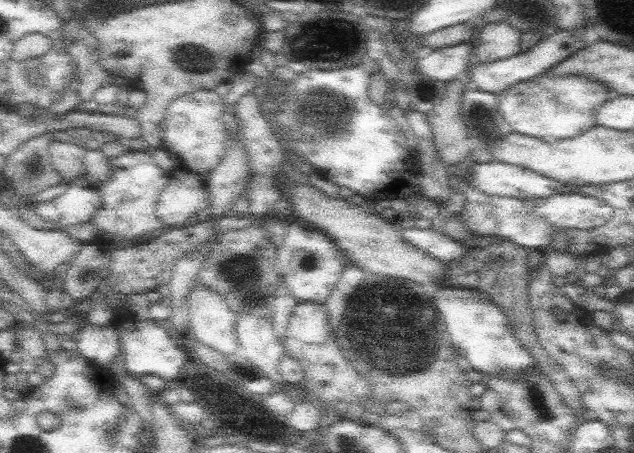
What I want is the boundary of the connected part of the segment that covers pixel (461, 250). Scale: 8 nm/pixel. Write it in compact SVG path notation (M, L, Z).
M416 227L402 228L401 233L407 242L447 264L455 264L459 258L467 256L467 250L461 242L457 242L451 236L437 232L433 228L429 228L429 230L419 230Z

